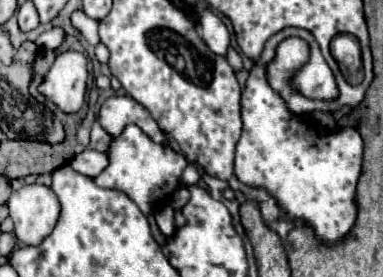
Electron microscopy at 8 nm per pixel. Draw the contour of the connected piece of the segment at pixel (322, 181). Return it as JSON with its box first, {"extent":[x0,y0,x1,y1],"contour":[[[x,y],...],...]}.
{"extent":[234,27,362,243],"contour":[[[294,27],[282,29],[278,35],[274,35],[266,43],[262,59],[250,71],[246,89],[242,93],[242,137],[236,145],[234,173],[246,185],[264,187],[270,195],[274,195],[278,199],[278,203],[286,209],[286,217],[290,221],[310,223],[310,227],[314,227],[318,239],[322,239],[324,243],[336,243],[352,229],[352,225],[356,221],[354,195],[356,195],[356,183],[358,183],[360,167],[362,167],[362,137],[352,127],[346,127],[338,133],[328,133],[316,125],[312,127],[310,123],[302,121],[302,117],[292,115],[286,109],[284,101],[270,89],[270,85],[266,83],[266,73],[264,73],[266,63],[274,59],[276,47],[288,37],[302,37],[310,47],[310,55],[316,55],[316,57],[322,55],[316,39],[310,35],[310,31],[304,31],[304,29],[294,29]]]}

